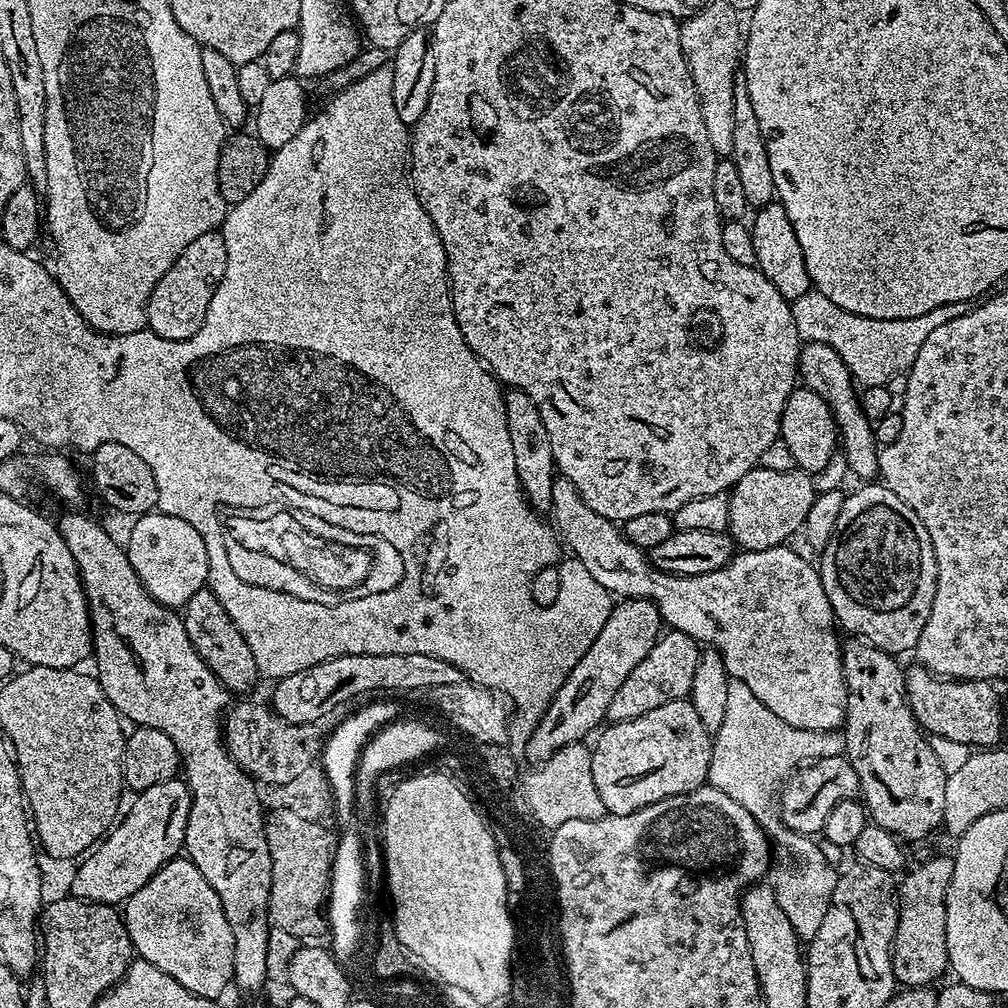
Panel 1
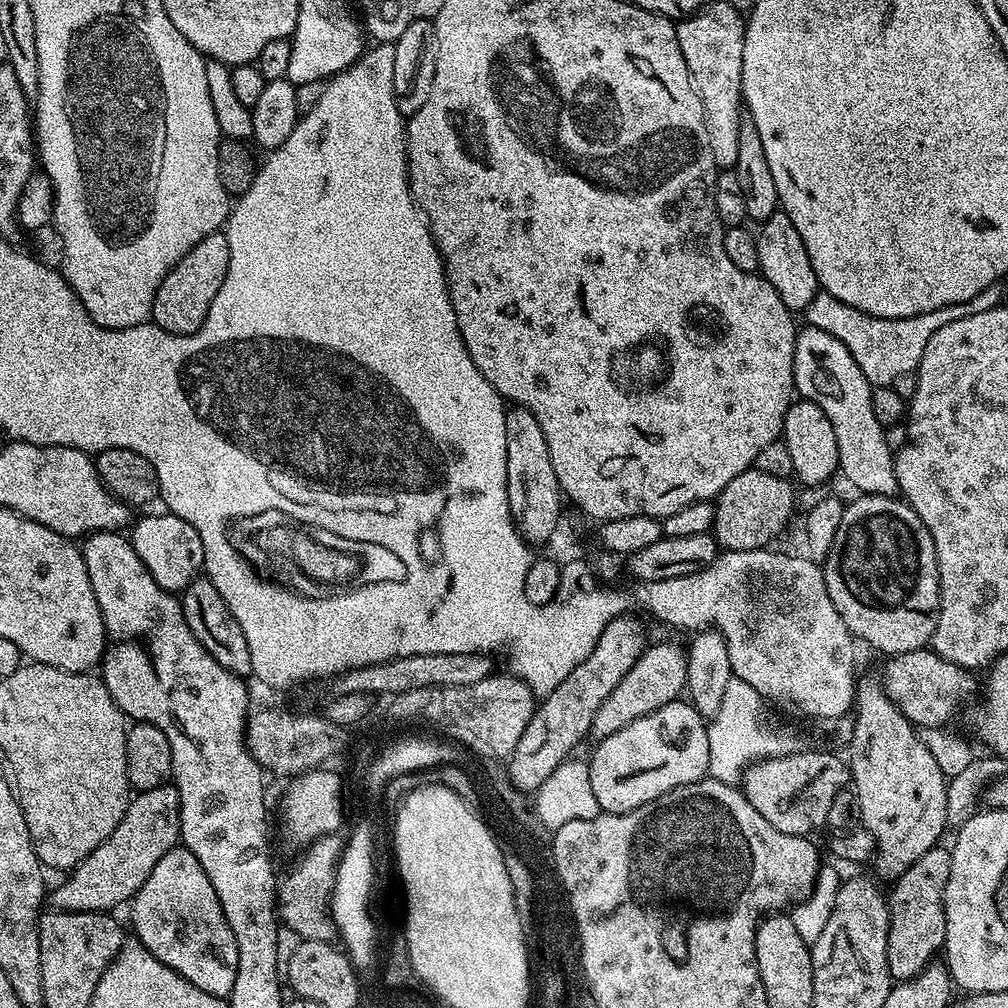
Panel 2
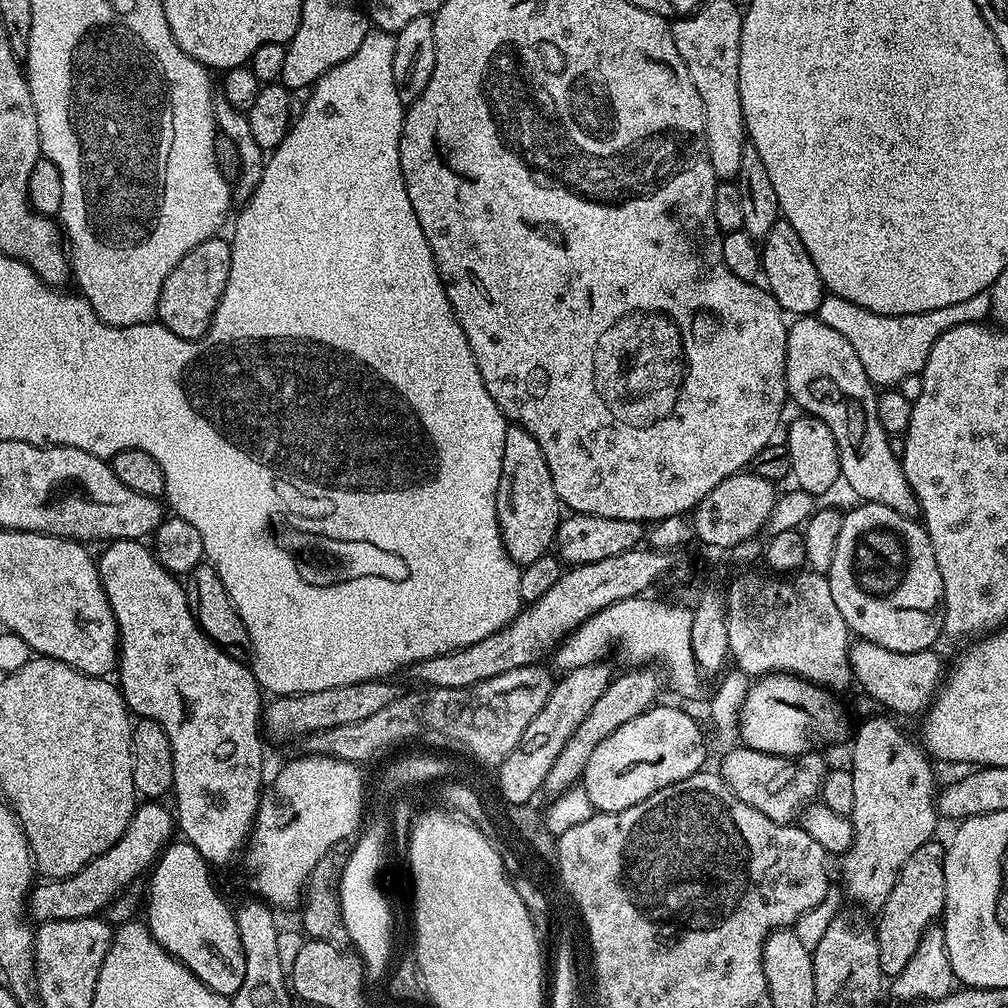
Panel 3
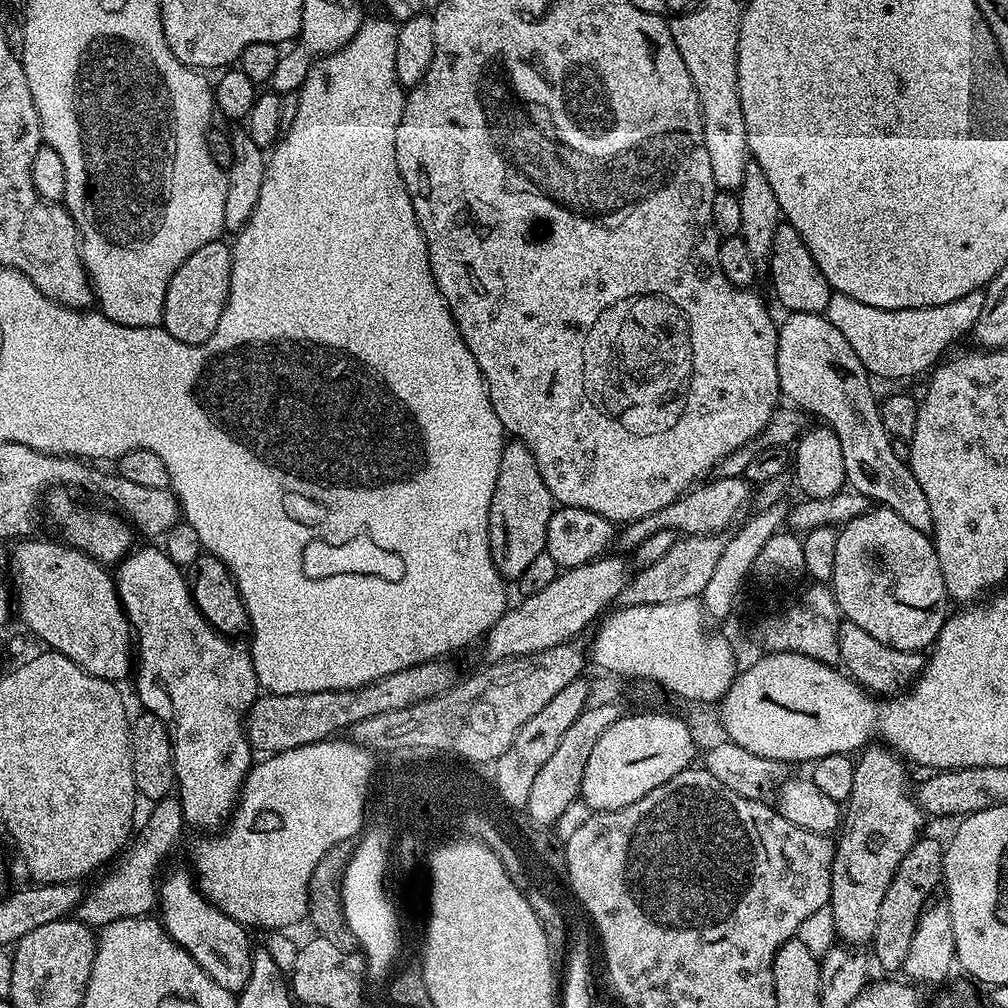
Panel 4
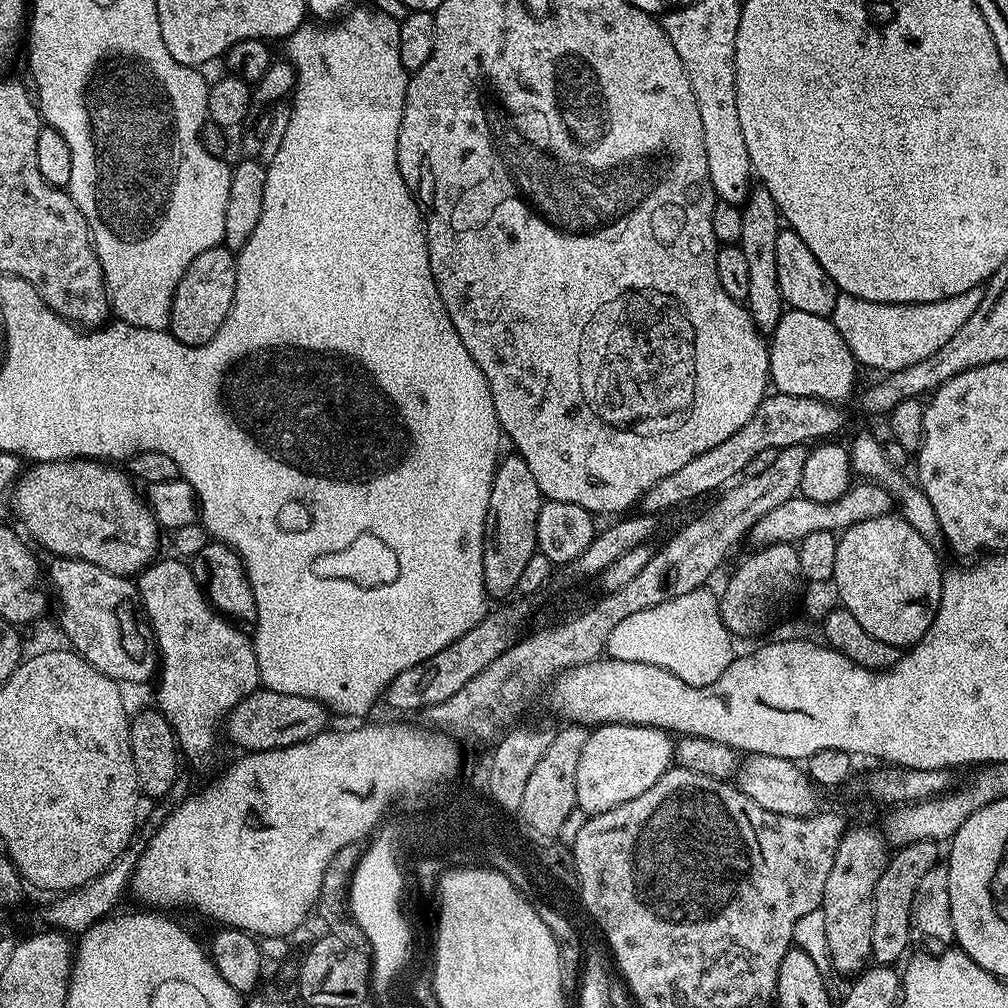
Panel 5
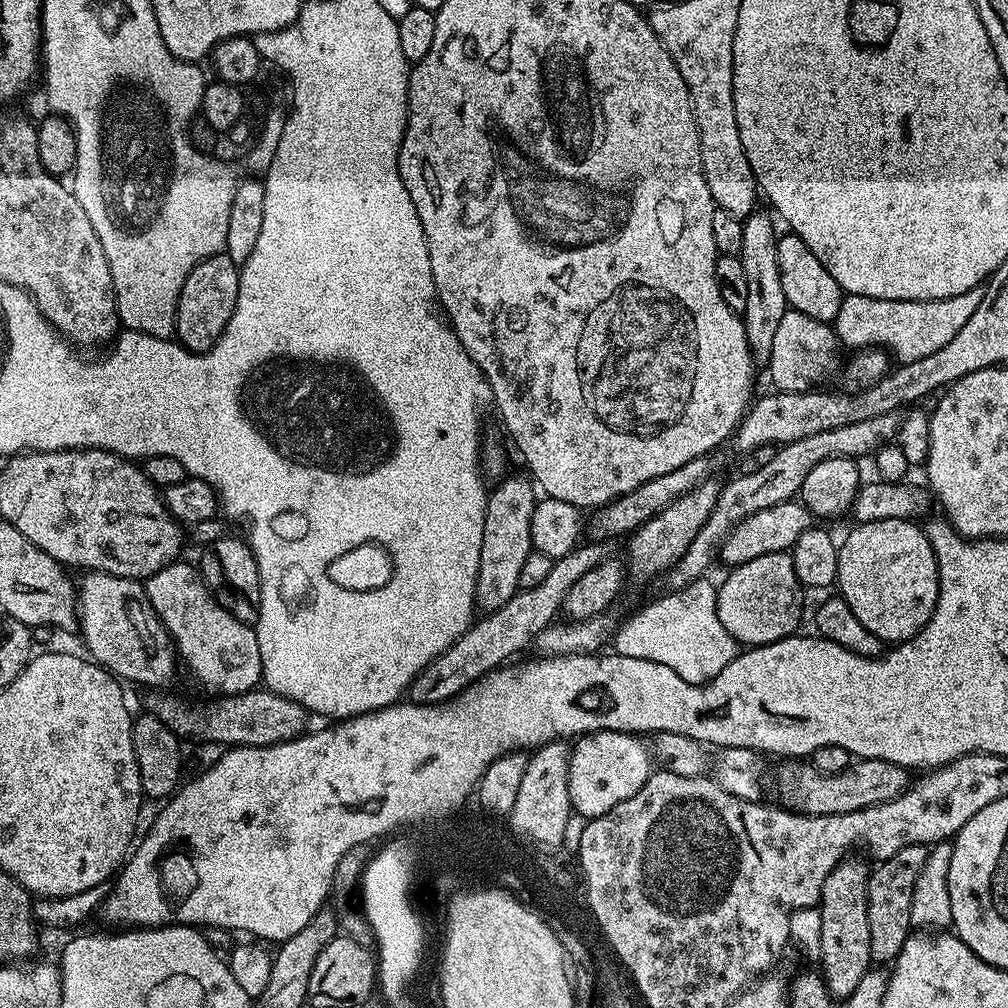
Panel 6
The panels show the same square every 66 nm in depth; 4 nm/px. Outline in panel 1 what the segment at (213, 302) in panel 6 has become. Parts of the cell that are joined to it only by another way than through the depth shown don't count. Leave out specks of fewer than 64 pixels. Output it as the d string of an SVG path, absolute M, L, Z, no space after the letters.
M223 231L198 234L198 238L194 238L194 242L190 242L182 254L178 254L178 262L174 262L174 266L170 266L170 270L158 278L146 306L147 331L158 334L158 338L163 340L194 338L194 334L202 330L202 322L206 322L206 310L210 310L210 298L214 298L214 290L218 290L222 274L226 274Z

